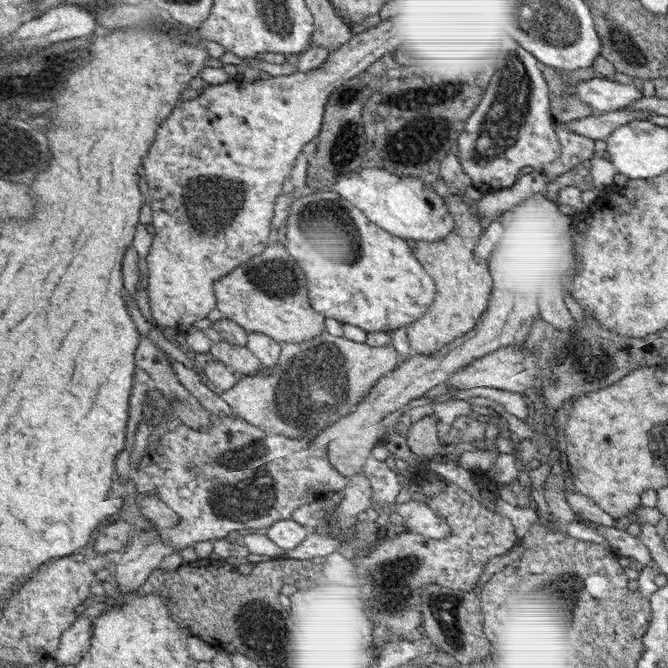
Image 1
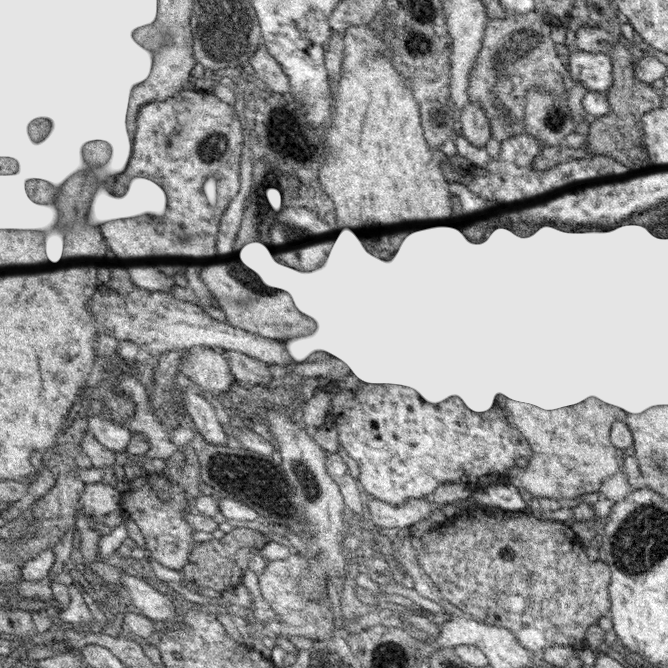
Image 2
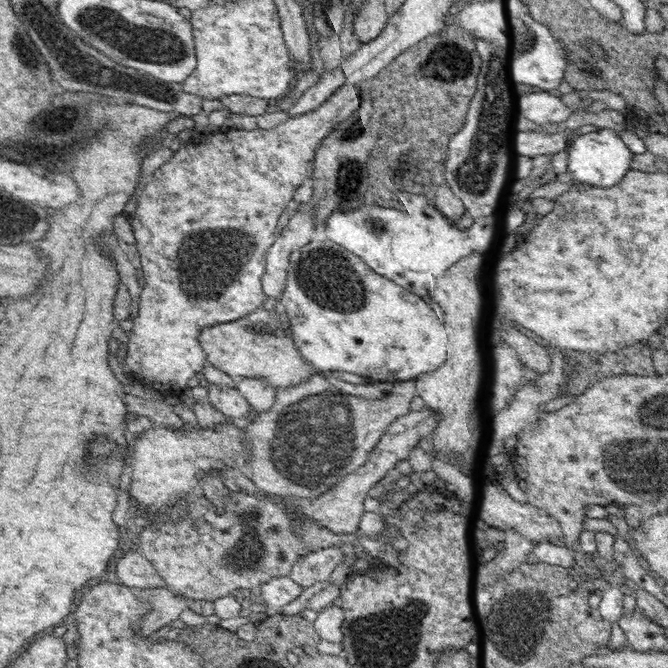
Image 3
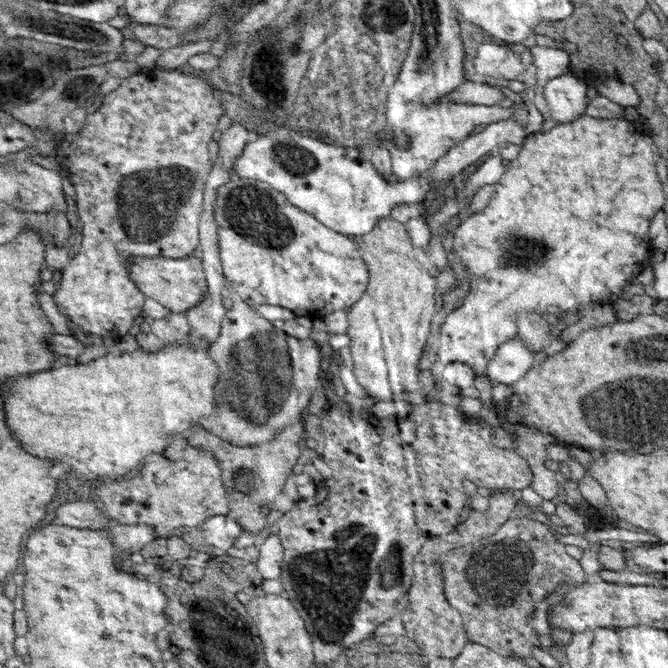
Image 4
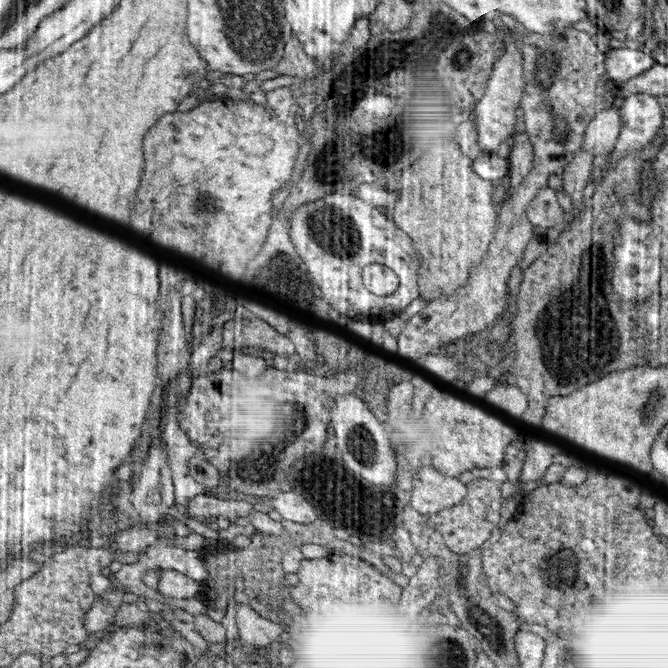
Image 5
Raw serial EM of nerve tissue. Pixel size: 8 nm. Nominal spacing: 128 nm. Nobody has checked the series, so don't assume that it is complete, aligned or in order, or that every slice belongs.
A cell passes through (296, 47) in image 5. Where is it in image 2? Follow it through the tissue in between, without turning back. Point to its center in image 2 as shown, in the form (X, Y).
(266, 69)

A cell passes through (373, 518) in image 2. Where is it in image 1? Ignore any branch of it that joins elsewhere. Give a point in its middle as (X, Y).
(419, 519)

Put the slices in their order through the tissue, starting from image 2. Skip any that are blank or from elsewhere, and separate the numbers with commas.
2, 5, 1, 3, 4

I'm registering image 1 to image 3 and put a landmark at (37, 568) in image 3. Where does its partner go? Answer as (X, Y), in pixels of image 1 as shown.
(38, 507)

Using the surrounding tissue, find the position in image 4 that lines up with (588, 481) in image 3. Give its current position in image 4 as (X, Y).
(558, 425)

